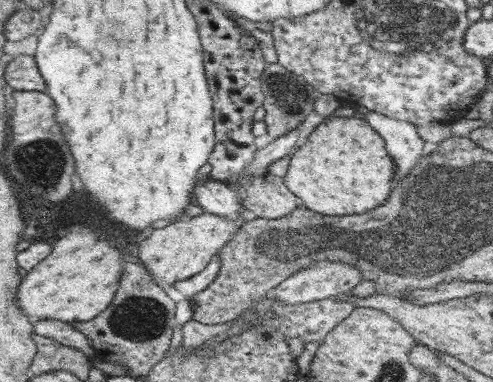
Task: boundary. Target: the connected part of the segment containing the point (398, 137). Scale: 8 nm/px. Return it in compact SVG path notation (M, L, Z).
M367 112L364 120L380 133L380 137L384 137L384 141L388 141L388 153L396 157L396 169L400 169L392 185L400 183L422 155L424 141L417 134L416 126L376 112Z

